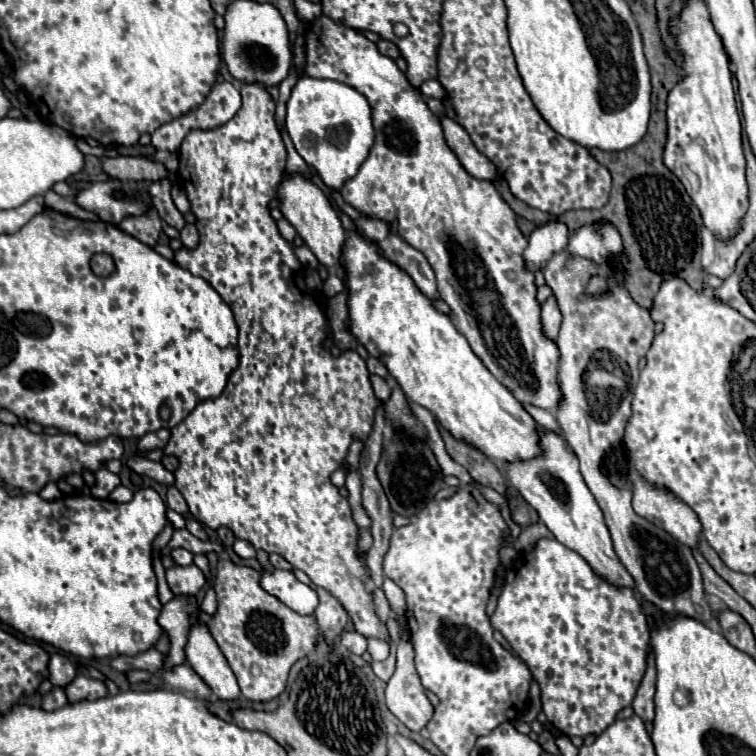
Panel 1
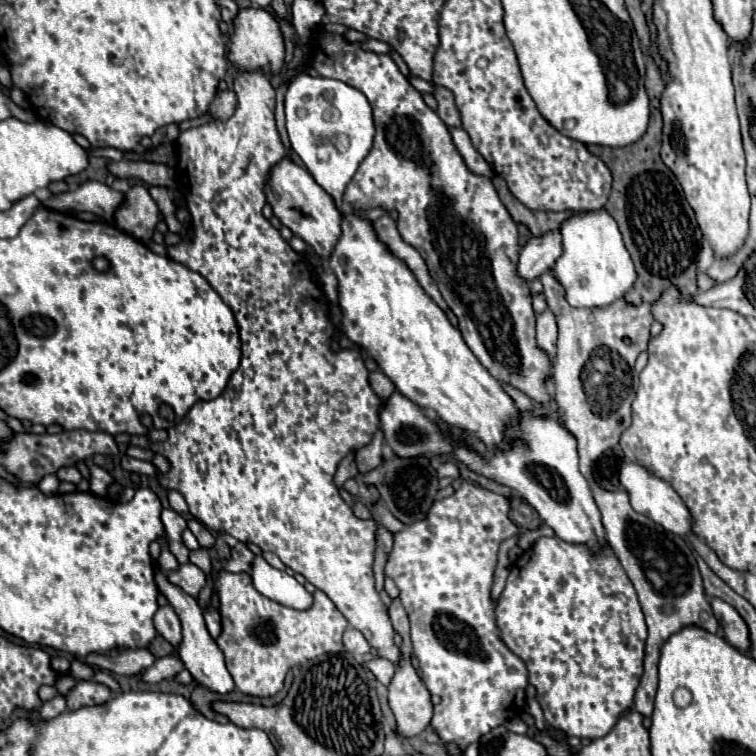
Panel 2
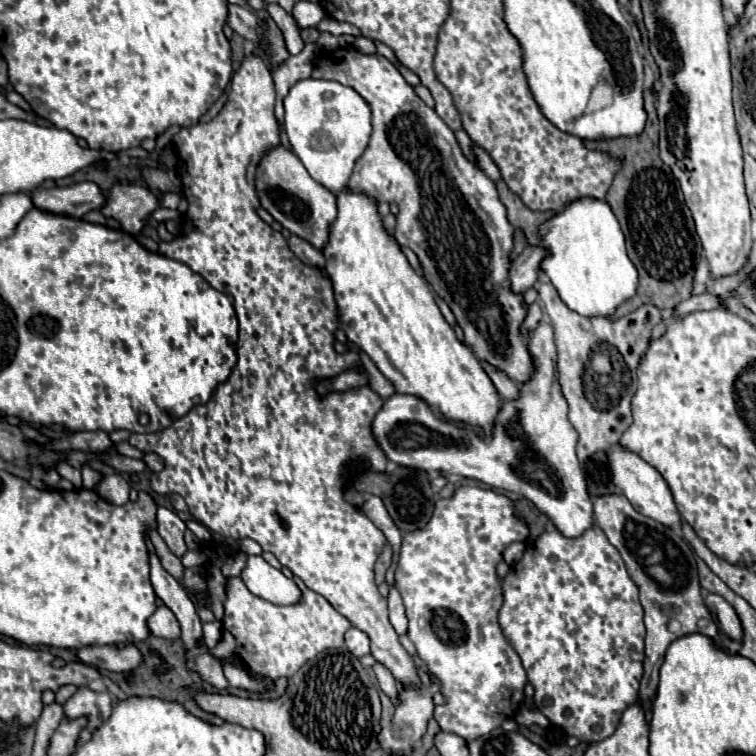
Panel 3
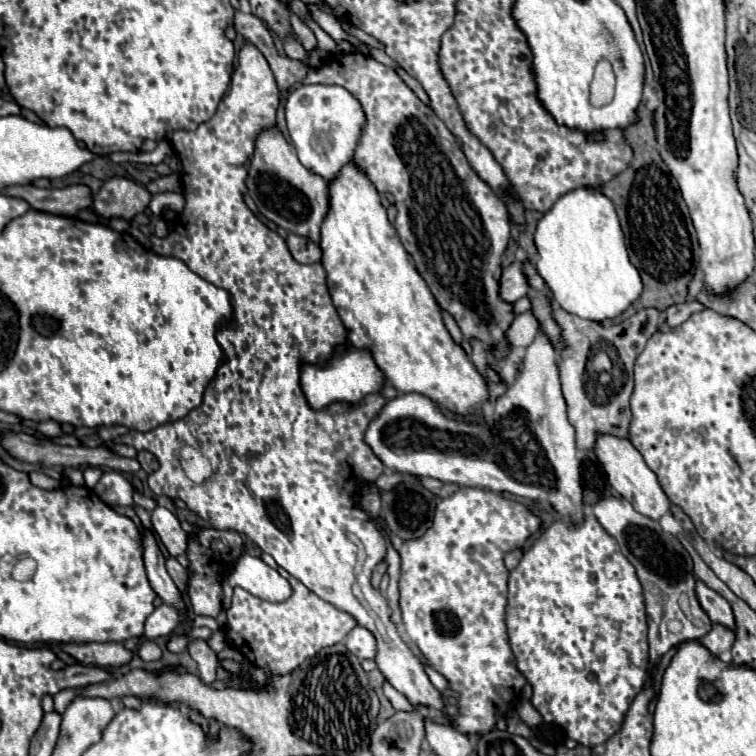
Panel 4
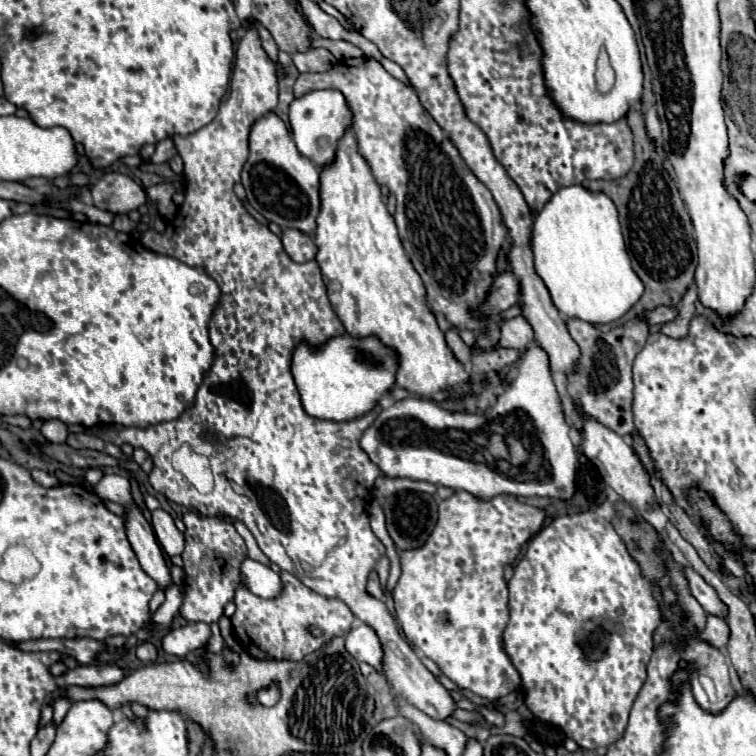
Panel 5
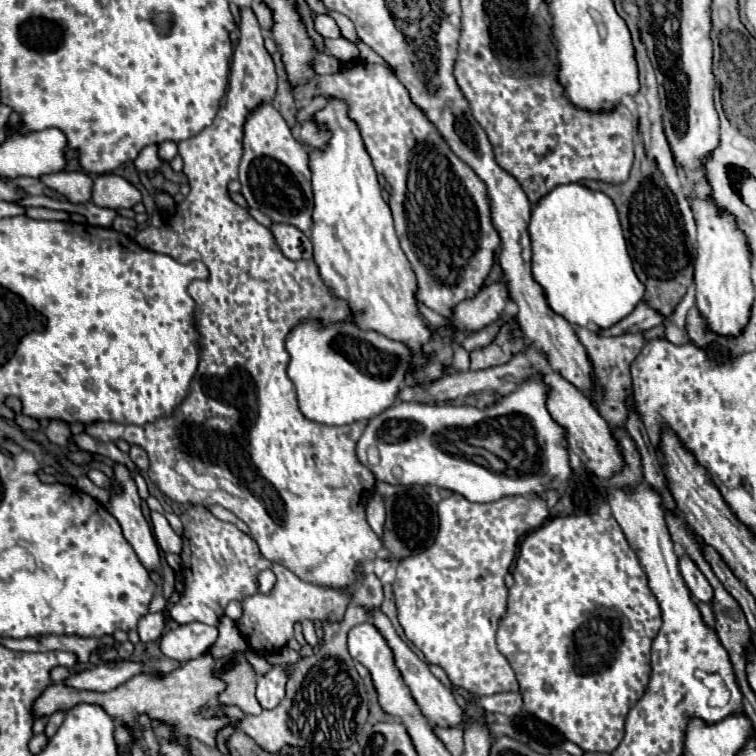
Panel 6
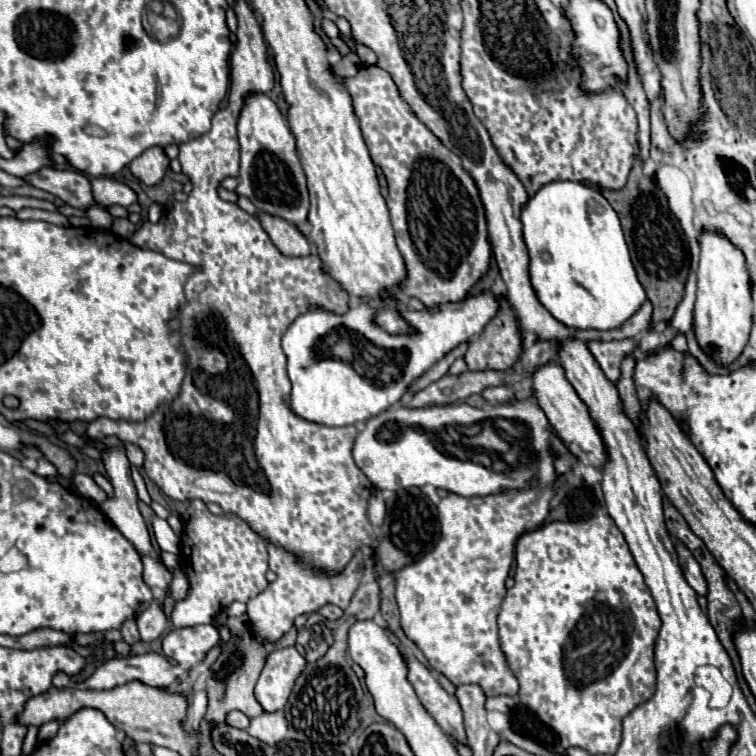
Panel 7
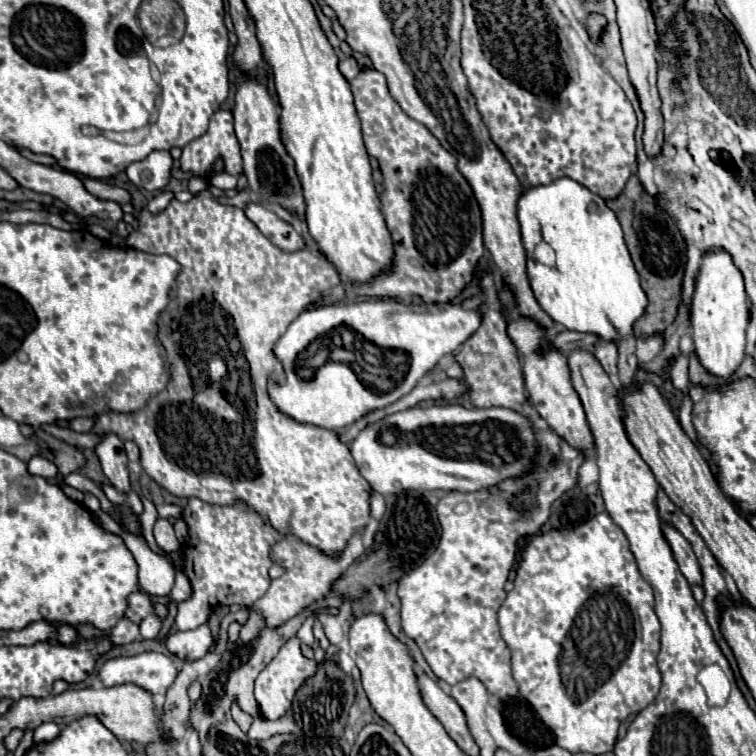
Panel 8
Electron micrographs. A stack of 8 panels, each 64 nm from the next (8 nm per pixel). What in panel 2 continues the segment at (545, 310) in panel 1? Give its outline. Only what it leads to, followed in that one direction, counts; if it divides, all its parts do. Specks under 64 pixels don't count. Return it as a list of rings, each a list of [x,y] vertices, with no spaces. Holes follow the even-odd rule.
[[[544,312],[538,316],[536,320],[536,342],[538,342],[538,348],[544,350],[550,358],[550,362],[554,360],[556,356],[556,320],[552,316],[552,312]]]

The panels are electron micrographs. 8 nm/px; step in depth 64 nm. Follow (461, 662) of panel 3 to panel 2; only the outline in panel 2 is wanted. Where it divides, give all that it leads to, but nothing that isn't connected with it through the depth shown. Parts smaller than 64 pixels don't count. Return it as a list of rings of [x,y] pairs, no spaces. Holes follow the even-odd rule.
[[[462,482],[452,496],[432,504],[426,520],[410,524],[394,536],[394,548],[386,564],[386,576],[390,576],[400,588],[400,600],[410,618],[412,648],[420,662],[424,684],[430,692],[442,698],[440,706],[434,708],[434,718],[430,722],[436,728],[442,746],[456,742],[458,748],[464,750],[492,728],[502,726],[506,720],[524,712],[528,670],[502,642],[494,616],[496,602],[490,596],[500,544],[512,536],[522,536],[522,530],[508,518],[508,512],[508,498],[484,490],[478,484]]]

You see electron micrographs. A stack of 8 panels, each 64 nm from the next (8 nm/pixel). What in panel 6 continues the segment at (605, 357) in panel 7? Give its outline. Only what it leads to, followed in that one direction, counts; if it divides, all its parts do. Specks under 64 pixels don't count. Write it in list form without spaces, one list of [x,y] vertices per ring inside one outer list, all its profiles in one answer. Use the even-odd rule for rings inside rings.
[[[576,328],[576,334],[592,360],[596,382],[602,384],[602,402],[596,406],[596,410],[600,412],[600,416],[604,420],[608,420],[608,424],[624,426],[626,416],[628,416],[628,410],[624,406],[624,398],[628,394],[633,394],[633,390],[630,390],[630,386],[632,386],[630,384],[632,382],[630,380],[630,364],[644,348],[642,334],[622,334],[622,336],[614,336],[614,338],[604,338],[604,336],[598,336],[596,332],[590,332],[586,328]]]

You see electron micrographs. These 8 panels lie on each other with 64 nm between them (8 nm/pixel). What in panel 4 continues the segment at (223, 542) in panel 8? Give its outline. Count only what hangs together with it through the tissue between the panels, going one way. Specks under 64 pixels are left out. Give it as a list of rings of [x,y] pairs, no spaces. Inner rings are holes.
[[[198,526],[198,530],[190,536],[188,540],[188,548],[186,548],[186,556],[188,556],[188,604],[194,616],[212,616],[216,618],[222,610],[222,600],[224,600],[224,592],[222,592],[222,580],[226,578],[226,574],[230,572],[230,568],[236,566],[238,558],[244,552],[244,538],[234,532],[234,530],[218,530],[212,526]]]

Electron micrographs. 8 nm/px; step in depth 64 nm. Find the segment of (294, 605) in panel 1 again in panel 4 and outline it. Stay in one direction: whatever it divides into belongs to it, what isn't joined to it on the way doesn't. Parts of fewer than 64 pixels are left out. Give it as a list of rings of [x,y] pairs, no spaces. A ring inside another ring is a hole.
[[[246,552],[240,556],[236,570],[223,580],[225,610],[231,606],[231,598],[236,586],[268,602],[282,602],[292,594],[292,588],[286,578],[282,578],[274,568],[266,566],[258,556],[250,556]]]

